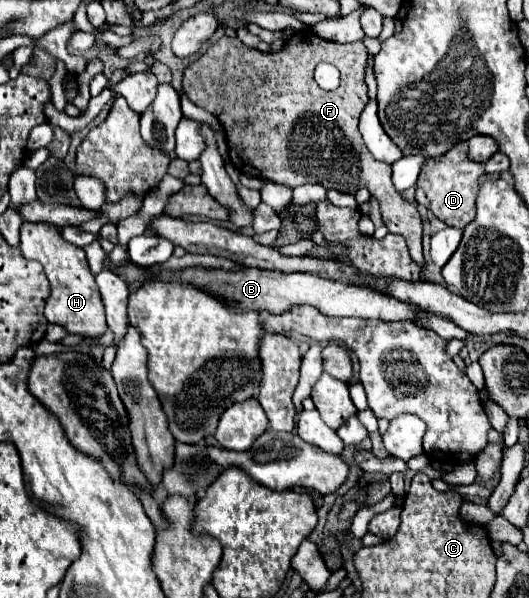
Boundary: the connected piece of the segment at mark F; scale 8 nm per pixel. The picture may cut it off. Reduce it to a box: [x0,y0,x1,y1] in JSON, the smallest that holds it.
[182,31,424,267]

